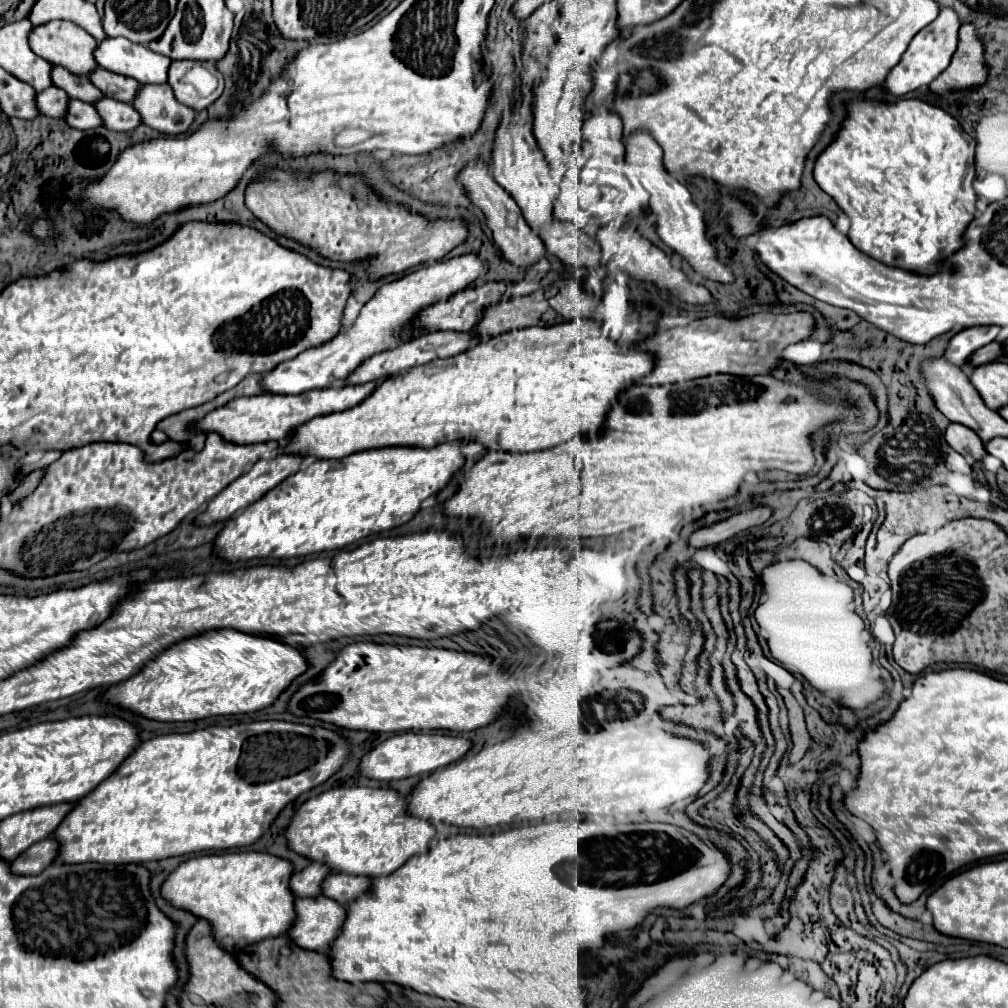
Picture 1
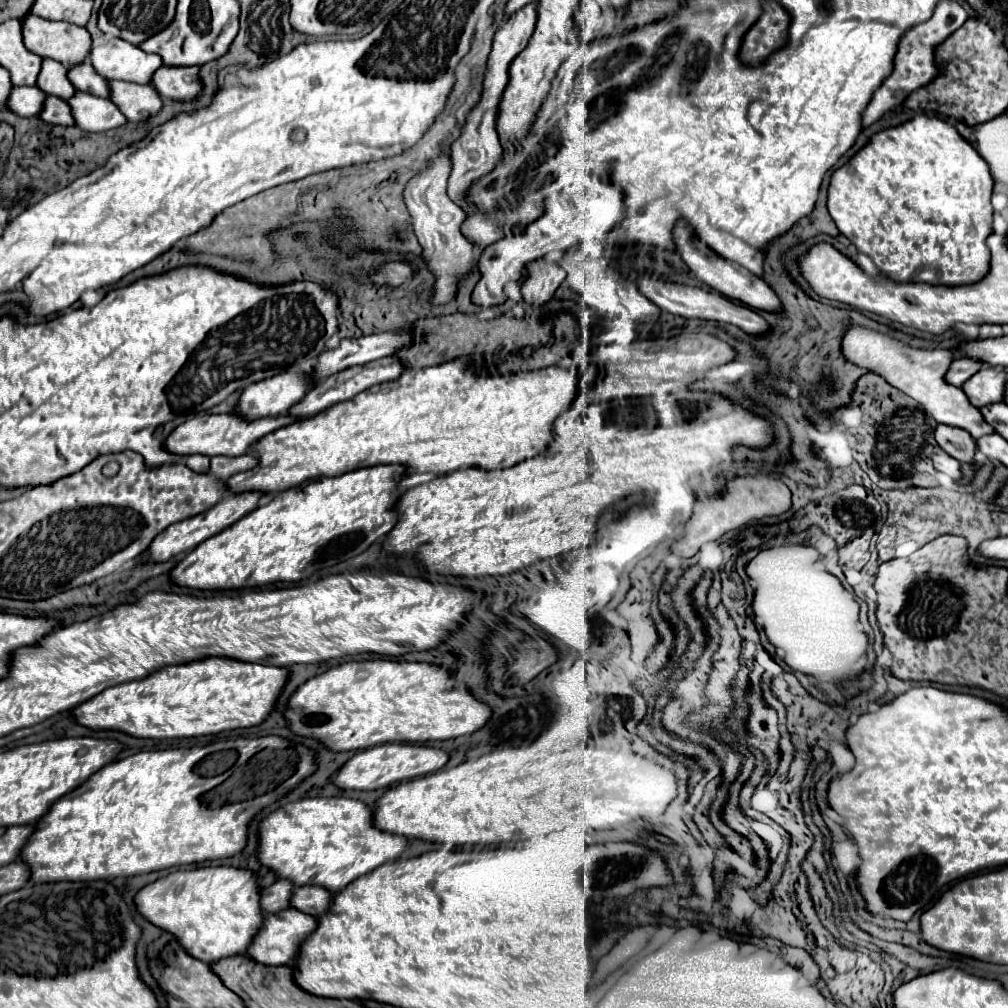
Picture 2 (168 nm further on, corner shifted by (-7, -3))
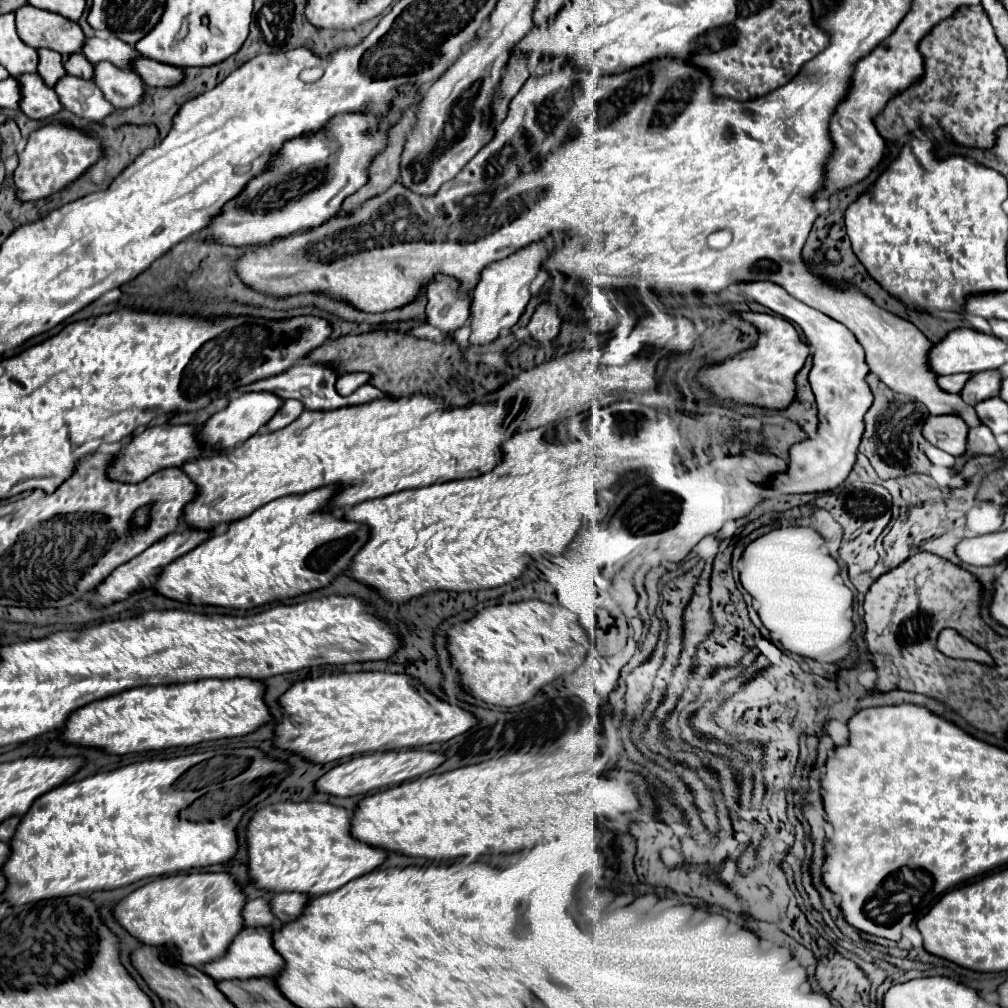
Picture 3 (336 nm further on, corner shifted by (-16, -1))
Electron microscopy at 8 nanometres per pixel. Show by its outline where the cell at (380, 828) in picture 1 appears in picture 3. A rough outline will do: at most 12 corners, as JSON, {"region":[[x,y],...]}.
{"region":[[280,802],[246,828],[250,880],[314,898],[376,870],[344,808]]}

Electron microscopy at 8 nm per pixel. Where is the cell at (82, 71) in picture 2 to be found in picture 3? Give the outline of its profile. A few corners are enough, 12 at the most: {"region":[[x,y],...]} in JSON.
{"region":[[70,54],[64,70],[78,78],[92,78],[94,66],[82,54]]}

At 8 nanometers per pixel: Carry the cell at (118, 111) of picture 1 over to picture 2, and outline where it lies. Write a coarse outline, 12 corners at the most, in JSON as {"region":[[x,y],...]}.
{"region":[[77,92],[67,104],[75,124],[107,132],[127,124],[111,100]]}

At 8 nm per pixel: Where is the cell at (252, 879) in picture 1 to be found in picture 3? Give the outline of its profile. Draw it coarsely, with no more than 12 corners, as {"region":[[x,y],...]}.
{"region":[[226,872],[174,874],[112,908],[182,964],[224,956],[246,898]]}

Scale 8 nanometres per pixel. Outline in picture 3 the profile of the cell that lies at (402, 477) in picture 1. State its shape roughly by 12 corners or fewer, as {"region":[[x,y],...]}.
{"region":[[284,496],[168,564],[156,592],[234,610],[328,586],[368,540]]}

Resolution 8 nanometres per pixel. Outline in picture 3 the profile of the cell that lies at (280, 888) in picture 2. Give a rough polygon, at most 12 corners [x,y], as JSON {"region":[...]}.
{"region":[[256,898],[242,908],[244,928],[268,928],[274,922],[268,898]]}

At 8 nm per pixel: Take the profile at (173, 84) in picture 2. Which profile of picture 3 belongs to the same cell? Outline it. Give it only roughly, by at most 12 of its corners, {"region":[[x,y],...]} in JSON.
{"region":[[136,58],[132,70],[146,86],[164,88],[182,80],[182,70]]}

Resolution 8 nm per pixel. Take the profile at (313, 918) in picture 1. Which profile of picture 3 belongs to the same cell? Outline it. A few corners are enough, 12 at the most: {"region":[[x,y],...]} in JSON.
{"region":[[244,928],[202,972],[214,982],[272,978],[284,960],[270,928]]}

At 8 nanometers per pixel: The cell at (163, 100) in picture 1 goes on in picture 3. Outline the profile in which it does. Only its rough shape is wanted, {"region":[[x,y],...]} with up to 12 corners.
{"region":[[112,62],[94,64],[94,82],[114,108],[142,102],[144,82]]}

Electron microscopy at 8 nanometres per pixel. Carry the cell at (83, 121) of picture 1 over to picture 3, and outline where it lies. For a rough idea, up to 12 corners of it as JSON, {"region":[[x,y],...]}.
{"region":[[20,74],[20,110],[44,120],[62,110],[38,74]]}

